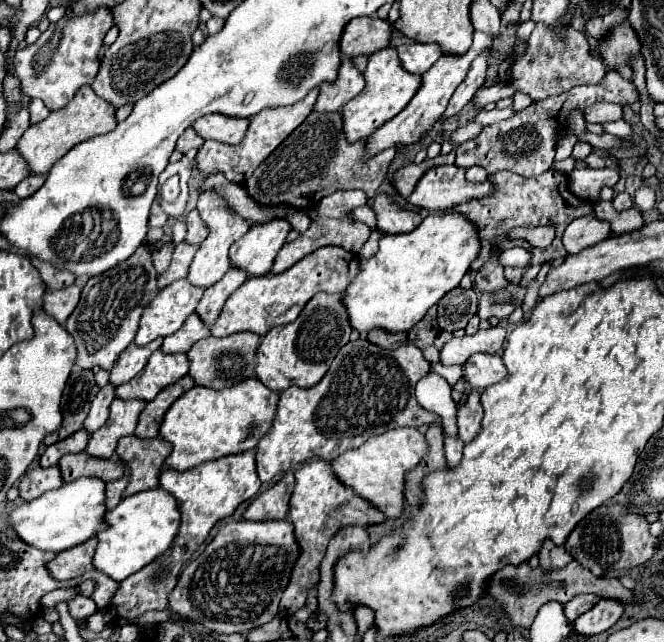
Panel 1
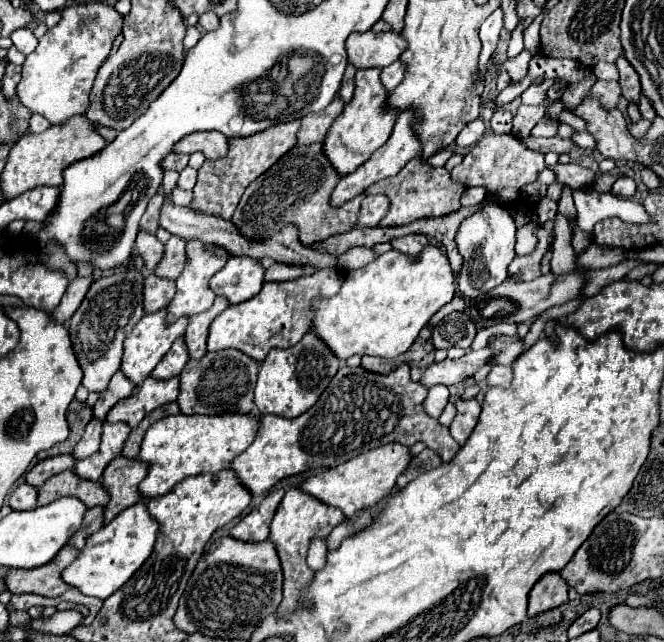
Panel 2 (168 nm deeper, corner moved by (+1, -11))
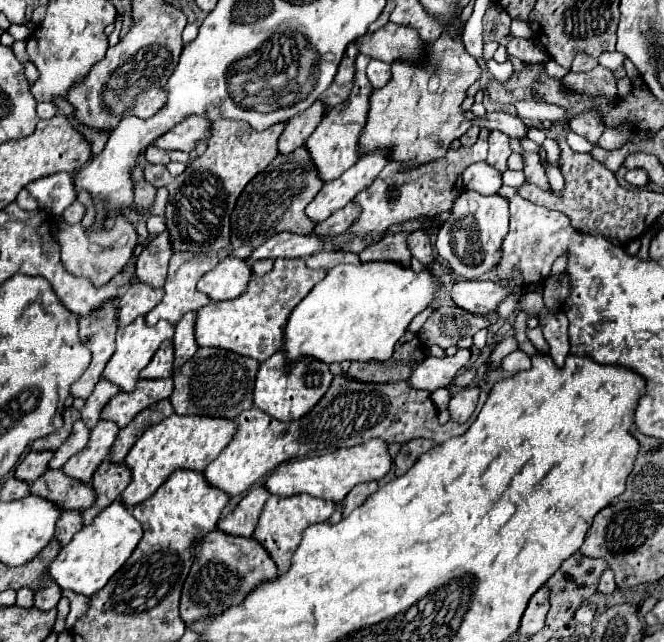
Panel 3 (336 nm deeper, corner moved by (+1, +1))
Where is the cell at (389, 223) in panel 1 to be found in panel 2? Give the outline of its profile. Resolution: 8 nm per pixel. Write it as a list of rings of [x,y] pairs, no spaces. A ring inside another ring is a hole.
[[[408,234],[408,236],[402,236],[402,238],[392,238],[390,244],[392,244],[394,250],[400,250],[402,254],[414,256],[414,254],[420,254],[420,250],[428,244],[428,240],[422,234]]]

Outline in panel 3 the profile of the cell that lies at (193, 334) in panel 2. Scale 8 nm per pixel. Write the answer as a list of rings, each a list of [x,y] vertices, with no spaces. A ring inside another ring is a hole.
[[[188,312],[176,324],[176,332],[172,338],[172,342],[174,342],[174,368],[180,368],[198,350],[196,340],[194,340],[194,320],[196,320],[196,312]]]

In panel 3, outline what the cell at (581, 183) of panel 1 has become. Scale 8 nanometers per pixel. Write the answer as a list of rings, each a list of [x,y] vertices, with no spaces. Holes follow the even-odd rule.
[[[634,168],[626,172],[626,180],[634,186],[644,186],[648,182],[648,172],[644,168]]]

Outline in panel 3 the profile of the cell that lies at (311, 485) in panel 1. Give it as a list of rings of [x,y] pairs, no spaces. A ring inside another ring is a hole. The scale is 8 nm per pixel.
[[[296,494],[292,498],[270,496],[270,502],[264,506],[264,512],[260,516],[260,522],[258,522],[252,538],[256,538],[266,548],[270,558],[276,562],[278,570],[286,572],[286,568],[290,568],[290,556],[294,554],[294,550],[298,548],[298,544],[302,540],[304,528],[310,526],[312,522],[328,520],[332,516],[332,512],[334,512],[334,502],[314,498],[314,496],[308,496],[308,494]]]

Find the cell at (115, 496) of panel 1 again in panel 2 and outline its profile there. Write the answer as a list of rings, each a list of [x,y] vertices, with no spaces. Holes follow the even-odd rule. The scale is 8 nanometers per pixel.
[[[102,506],[90,508],[90,512],[86,512],[86,520],[84,520],[82,528],[78,530],[78,536],[74,536],[74,540],[70,540],[70,544],[82,550],[86,544],[86,538],[90,534],[94,534],[96,530],[100,530],[102,526],[104,526],[104,508]]]

